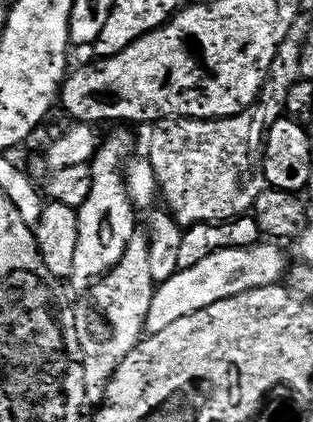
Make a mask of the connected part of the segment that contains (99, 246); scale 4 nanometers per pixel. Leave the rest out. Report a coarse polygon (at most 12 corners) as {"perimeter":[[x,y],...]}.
{"perimeter":[[114,134],[89,163],[77,207],[74,274],[97,280],[136,236],[123,174],[130,138]]}

